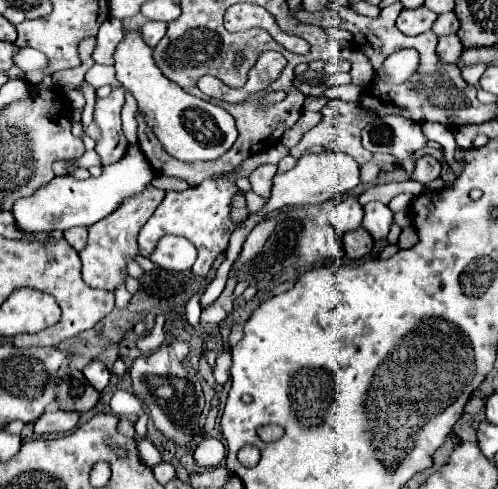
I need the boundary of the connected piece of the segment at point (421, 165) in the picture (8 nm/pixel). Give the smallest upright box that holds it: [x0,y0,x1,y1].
[412,155,440,185]

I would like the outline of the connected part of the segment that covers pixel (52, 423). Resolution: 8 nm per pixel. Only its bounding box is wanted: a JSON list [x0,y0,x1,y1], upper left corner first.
[34,411,78,435]

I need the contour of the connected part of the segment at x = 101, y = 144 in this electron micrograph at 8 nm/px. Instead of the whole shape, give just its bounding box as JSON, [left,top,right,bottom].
[94,89,128,165]

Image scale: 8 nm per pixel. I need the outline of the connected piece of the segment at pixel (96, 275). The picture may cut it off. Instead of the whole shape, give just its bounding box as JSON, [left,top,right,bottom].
[78,184,164,291]

